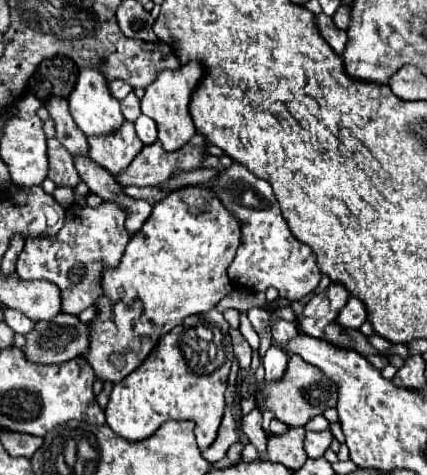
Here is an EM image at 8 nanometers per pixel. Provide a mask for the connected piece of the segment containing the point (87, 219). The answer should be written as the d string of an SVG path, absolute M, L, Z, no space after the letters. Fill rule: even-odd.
M104 201L100 207L72 205L69 208L78 208L78 216L72 215L77 212L75 209L68 209L64 229L60 229L56 237L26 241L22 253L18 255L16 273L22 279L46 279L56 283L62 291L64 313L78 315L104 297L102 273L104 269L116 269L130 237L124 229L126 213L112 201Z

